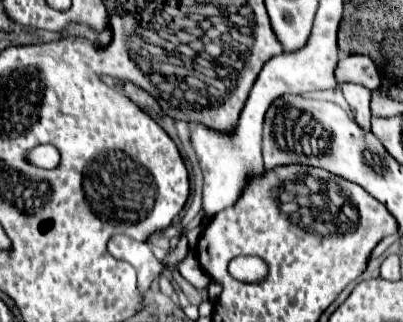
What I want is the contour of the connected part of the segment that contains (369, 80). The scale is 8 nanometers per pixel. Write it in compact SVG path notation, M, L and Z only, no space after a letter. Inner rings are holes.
M347 55L337 63L335 81L339 87L343 83L357 83L373 91L379 87L379 73L367 55Z

